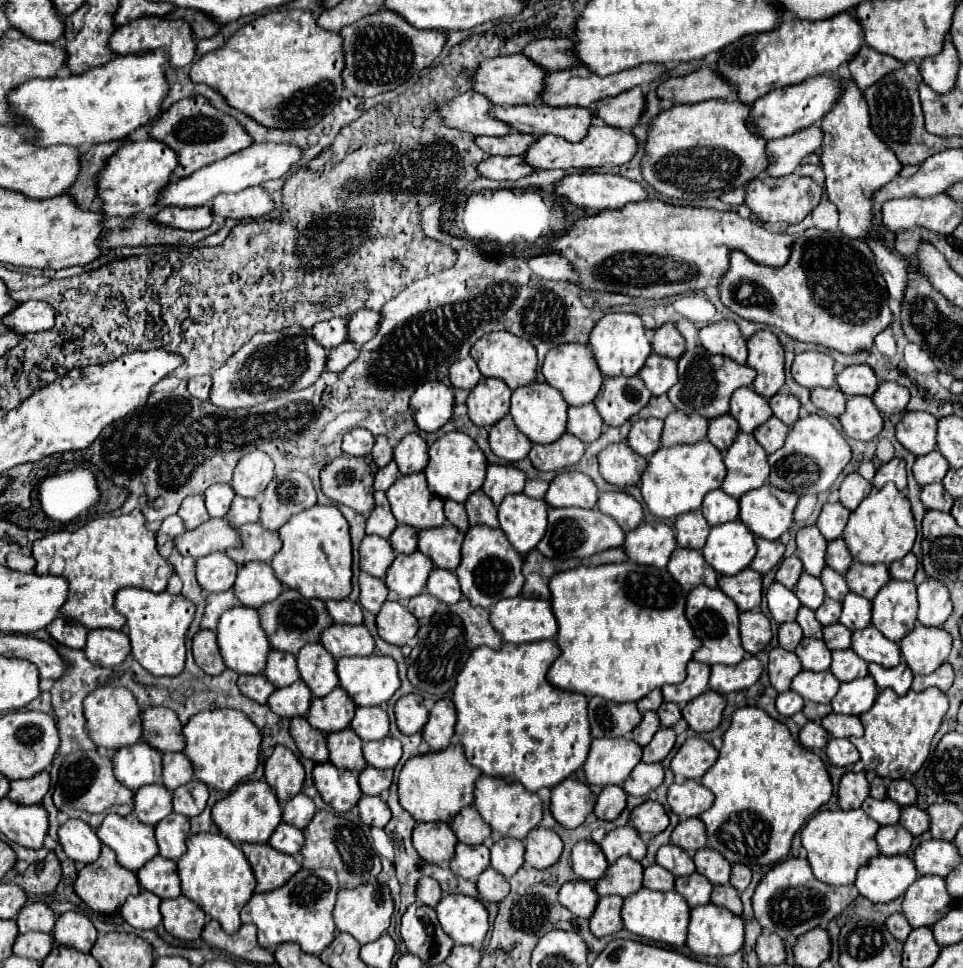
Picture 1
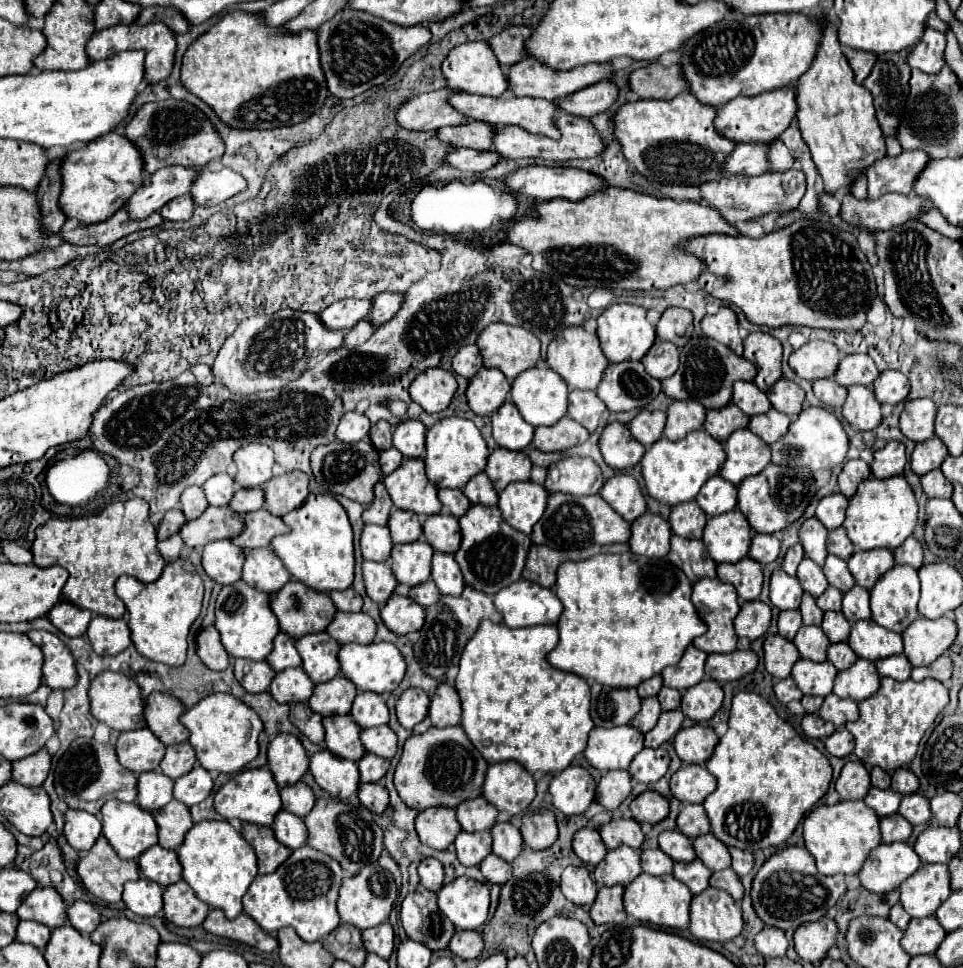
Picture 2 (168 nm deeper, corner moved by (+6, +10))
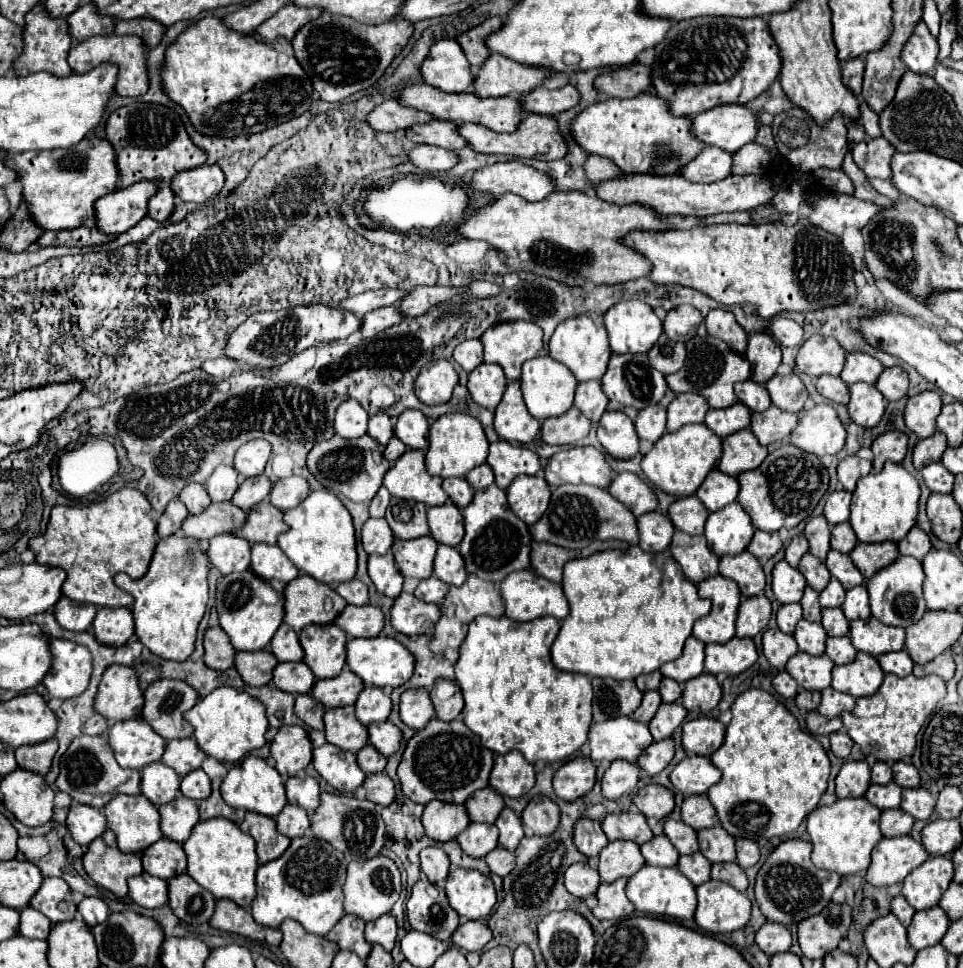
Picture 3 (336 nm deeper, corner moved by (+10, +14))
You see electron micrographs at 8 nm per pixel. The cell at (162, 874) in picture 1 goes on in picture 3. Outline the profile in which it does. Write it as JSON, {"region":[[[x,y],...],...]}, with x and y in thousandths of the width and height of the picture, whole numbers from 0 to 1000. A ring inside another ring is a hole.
{"region":[[[167,866],[148,880],[148,897],[157,905],[165,905],[165,907],[171,905],[169,909],[190,903],[194,897],[192,878],[186,870]]]}

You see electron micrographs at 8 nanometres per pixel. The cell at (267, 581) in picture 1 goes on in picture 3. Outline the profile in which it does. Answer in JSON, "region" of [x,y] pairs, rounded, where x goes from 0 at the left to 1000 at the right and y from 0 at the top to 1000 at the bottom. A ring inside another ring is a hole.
{"region":[[[263,562],[261,587],[267,595],[277,599],[288,612],[294,612],[296,605],[310,595],[308,585],[294,572],[290,564],[281,562]]]}

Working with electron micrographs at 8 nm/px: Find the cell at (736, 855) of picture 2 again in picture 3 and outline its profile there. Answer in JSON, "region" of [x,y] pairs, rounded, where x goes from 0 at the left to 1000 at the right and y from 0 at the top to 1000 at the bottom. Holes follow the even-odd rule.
{"region":[[[767,866],[765,868],[765,893],[772,899],[784,895],[788,890],[788,886],[790,886],[790,880],[788,880],[786,870],[776,868],[776,866]]]}

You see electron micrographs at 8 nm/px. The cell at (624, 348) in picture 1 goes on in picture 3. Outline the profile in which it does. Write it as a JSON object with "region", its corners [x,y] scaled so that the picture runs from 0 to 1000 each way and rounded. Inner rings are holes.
{"region":[[[649,310],[632,318],[628,339],[639,366],[674,364],[688,345],[688,333],[668,310]]]}

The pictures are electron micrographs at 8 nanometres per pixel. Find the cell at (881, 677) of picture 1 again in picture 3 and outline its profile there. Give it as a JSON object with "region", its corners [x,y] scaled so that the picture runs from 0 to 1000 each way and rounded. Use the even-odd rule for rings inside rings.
{"region":[[[940,671],[938,674],[923,674],[923,676],[913,678],[913,686],[915,686],[917,694],[929,696],[934,700],[944,698],[946,692],[948,692],[948,682]]]}

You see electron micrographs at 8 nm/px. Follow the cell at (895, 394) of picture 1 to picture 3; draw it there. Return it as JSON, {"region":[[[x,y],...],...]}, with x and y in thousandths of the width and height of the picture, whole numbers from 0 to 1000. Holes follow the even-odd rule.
{"region":[[[925,378],[925,380],[917,382],[917,386],[913,388],[909,399],[919,409],[919,413],[931,415],[938,409],[942,409],[944,390],[942,390],[942,384],[936,378]]]}

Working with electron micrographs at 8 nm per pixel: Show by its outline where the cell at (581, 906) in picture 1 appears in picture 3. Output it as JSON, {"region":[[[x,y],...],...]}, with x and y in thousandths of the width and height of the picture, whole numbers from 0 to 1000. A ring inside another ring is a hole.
{"region":[[[599,890],[591,895],[591,899],[587,901],[587,917],[603,930],[618,926],[622,911],[624,911],[622,901],[614,897],[610,890]]]}

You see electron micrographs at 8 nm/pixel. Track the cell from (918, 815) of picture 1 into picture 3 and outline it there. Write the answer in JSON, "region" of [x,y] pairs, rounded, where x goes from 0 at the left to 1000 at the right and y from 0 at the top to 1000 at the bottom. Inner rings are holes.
{"region":[[[946,814],[938,816],[936,837],[946,841],[950,847],[965,847],[971,835],[971,824],[961,814]]]}

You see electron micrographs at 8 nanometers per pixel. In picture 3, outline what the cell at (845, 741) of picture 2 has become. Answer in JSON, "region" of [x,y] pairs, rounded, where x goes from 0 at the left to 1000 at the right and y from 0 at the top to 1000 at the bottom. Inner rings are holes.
{"region":[[[869,756],[869,758],[863,758],[863,777],[869,781],[869,783],[880,783],[884,773],[886,773],[886,764],[875,758],[875,756]]]}

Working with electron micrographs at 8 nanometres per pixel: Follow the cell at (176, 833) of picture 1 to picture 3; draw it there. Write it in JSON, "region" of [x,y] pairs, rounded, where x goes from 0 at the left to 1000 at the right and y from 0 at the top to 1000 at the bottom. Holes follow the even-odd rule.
{"region":[[[186,822],[180,829],[173,829],[171,833],[165,835],[165,839],[167,839],[167,857],[171,860],[173,866],[186,872],[190,872],[196,866],[200,853],[207,849],[205,829],[192,822]]]}

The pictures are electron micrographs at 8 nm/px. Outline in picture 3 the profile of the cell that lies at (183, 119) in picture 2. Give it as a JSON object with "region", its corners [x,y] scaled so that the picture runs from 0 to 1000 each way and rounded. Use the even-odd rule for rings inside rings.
{"region":[[[136,105],[119,116],[115,116],[109,128],[109,143],[119,155],[119,167],[124,171],[124,186],[119,194],[136,192],[144,186],[165,186],[175,190],[178,184],[190,176],[209,171],[215,163],[192,136],[192,130],[186,126],[186,120],[171,110]]]}

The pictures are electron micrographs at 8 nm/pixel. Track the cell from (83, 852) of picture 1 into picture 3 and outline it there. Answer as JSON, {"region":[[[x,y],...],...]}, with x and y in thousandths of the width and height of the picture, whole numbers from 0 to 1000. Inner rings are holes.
{"region":[[[76,831],[72,835],[70,855],[84,874],[90,874],[99,866],[107,864],[107,860],[111,857],[111,847],[103,835],[90,831]]]}

